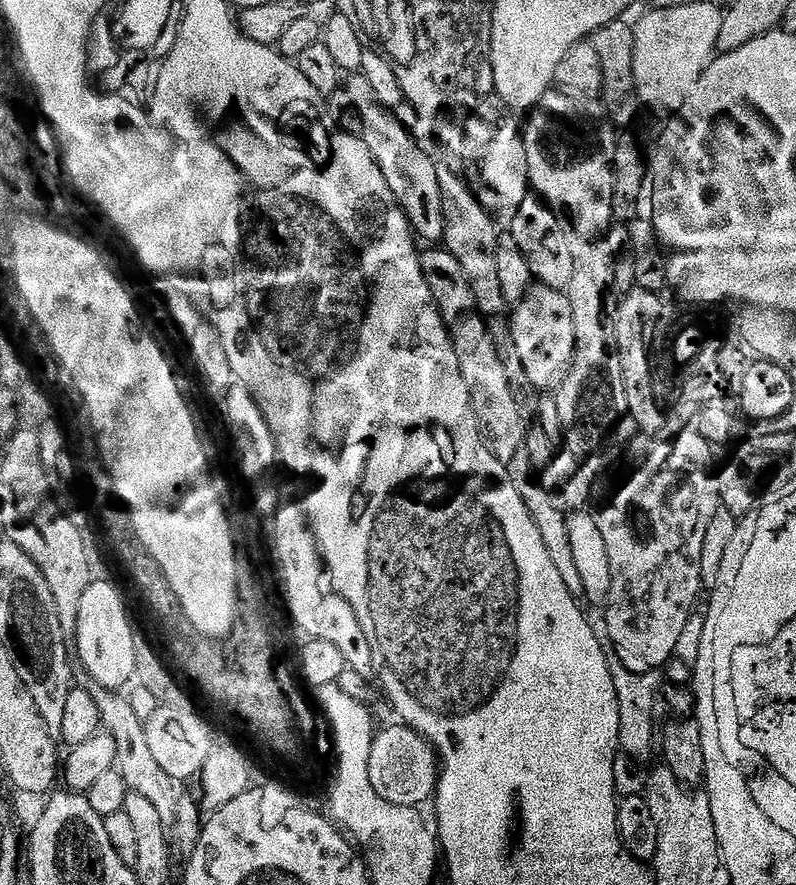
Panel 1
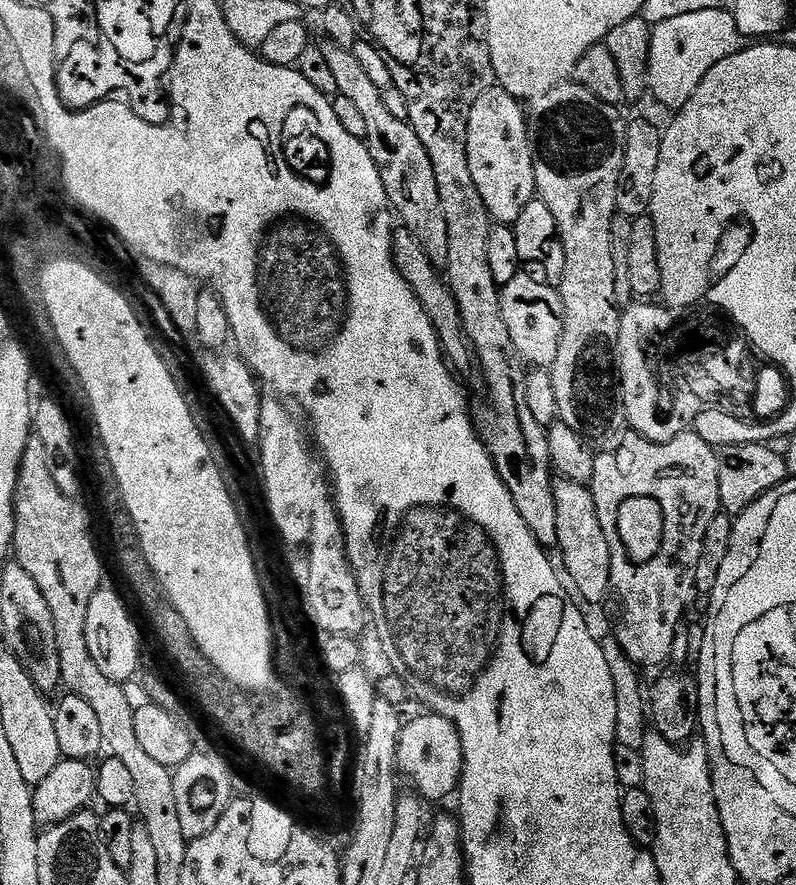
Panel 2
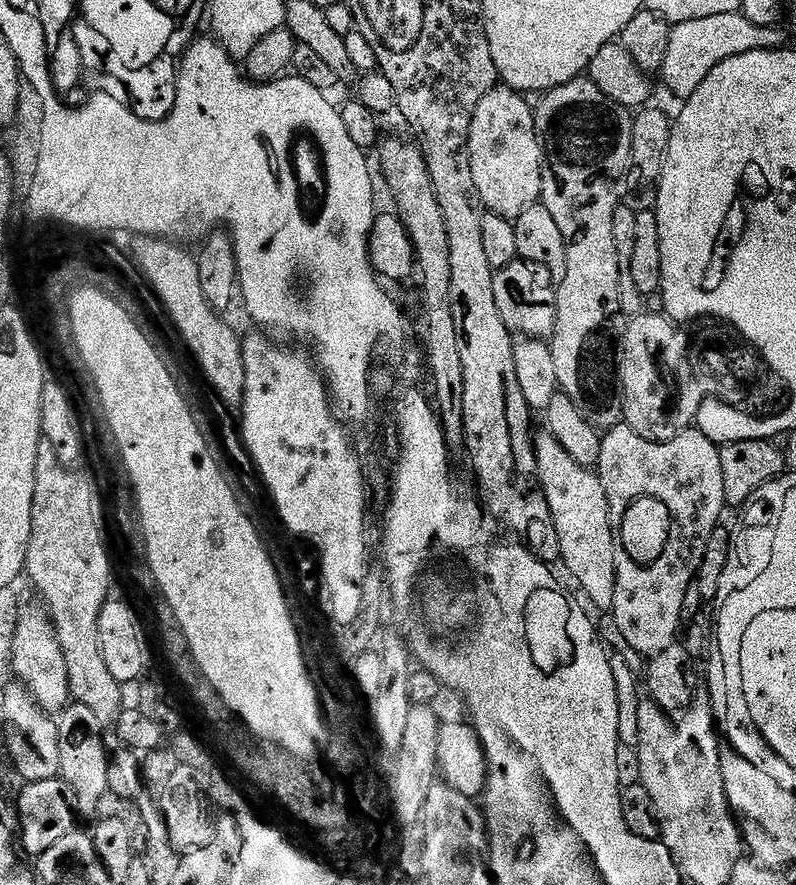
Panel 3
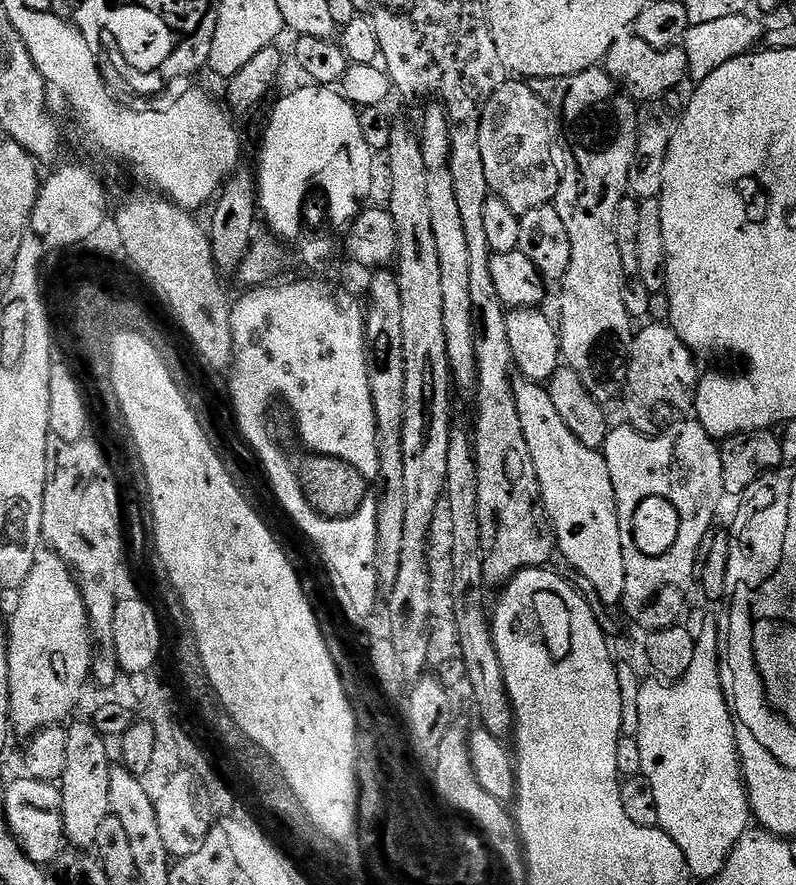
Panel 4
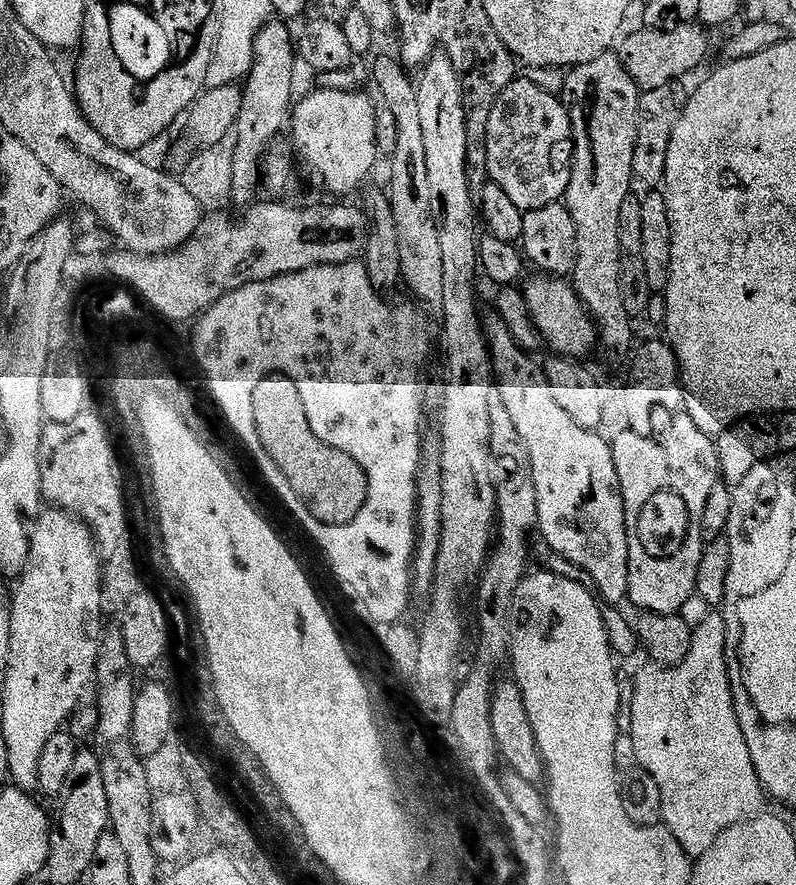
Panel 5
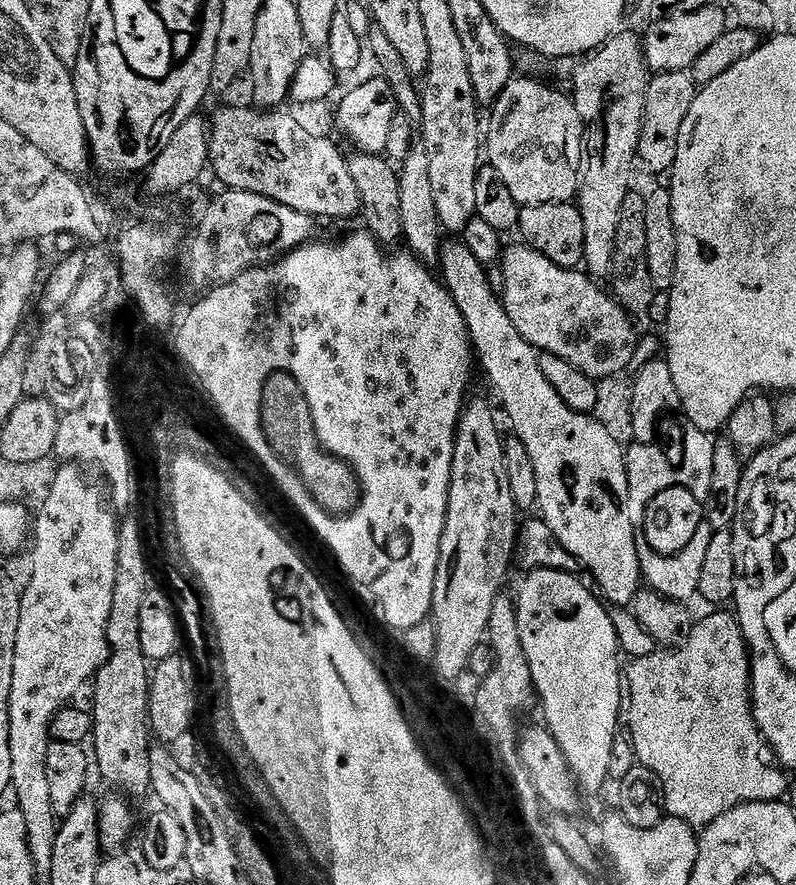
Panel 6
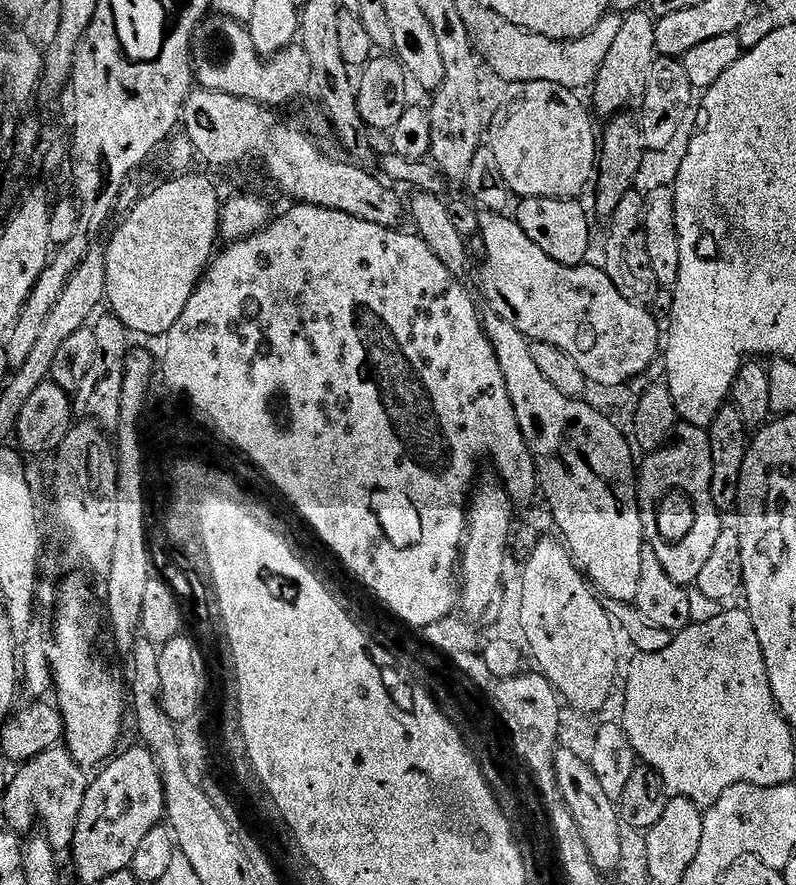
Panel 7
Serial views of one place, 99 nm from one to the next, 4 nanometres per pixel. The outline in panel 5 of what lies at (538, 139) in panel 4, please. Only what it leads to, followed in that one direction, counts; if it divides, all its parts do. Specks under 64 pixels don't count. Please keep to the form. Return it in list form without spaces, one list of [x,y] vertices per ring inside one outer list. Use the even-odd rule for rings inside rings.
[[[523,78],[513,80],[512,84],[506,86],[506,90],[502,90],[502,94],[494,102],[494,110],[490,110],[490,123],[486,126],[486,154],[488,155],[489,181],[498,186],[502,186],[502,190],[513,200],[514,206],[518,206],[518,210],[529,212],[530,210],[538,210],[542,206],[561,203],[568,195],[568,187],[572,181],[572,162],[574,159],[572,119],[568,113],[568,105],[564,103],[563,99],[557,93],[555,96],[554,93],[547,92],[542,85],[535,84],[532,80],[523,80]]]

